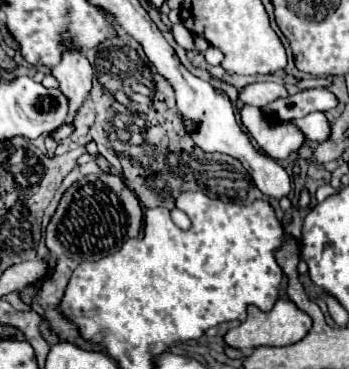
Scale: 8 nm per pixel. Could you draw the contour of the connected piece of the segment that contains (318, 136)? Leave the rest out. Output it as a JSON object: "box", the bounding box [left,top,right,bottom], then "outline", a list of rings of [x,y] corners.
{"box":[293,111,329,143],"outline":[[[319,111],[309,113],[307,117],[295,119],[293,123],[303,131],[305,139],[309,139],[313,143],[323,143],[329,137],[329,123],[327,123],[325,115]]]}

